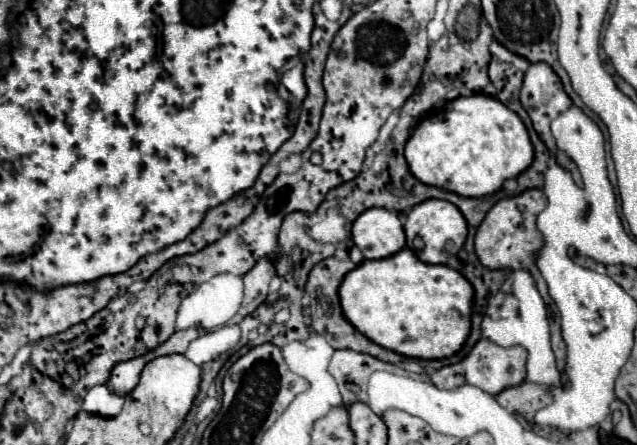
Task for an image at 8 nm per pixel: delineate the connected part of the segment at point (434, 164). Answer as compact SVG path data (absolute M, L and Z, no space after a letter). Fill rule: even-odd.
M473 94L451 100L441 112L421 120L405 144L405 158L413 176L419 178L423 184L439 186L459 196L483 198L497 192L505 180L517 178L523 170L529 168L529 164L533 162L533 144L529 140L525 124L513 110L503 106L503 102L493 96Z

